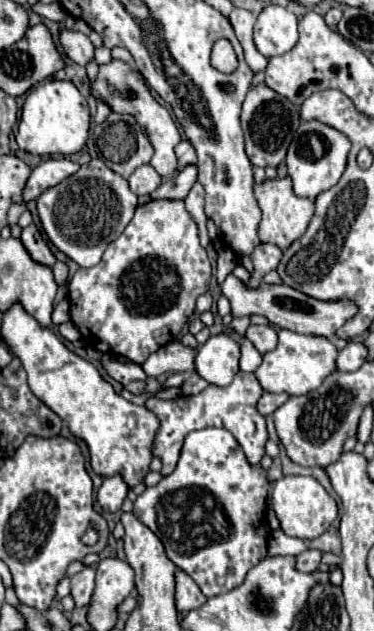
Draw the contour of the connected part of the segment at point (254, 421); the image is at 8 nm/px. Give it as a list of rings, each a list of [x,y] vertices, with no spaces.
[[[237,372],[233,382],[227,388],[219,388],[219,386],[209,384],[197,396],[179,396],[179,398],[173,398],[173,400],[149,398],[145,402],[145,406],[151,408],[161,420],[161,428],[157,432],[155,452],[153,452],[155,456],[159,456],[163,460],[161,474],[167,476],[167,474],[173,472],[173,468],[179,460],[179,452],[181,452],[185,436],[193,430],[201,430],[201,428],[207,428],[207,426],[217,426],[217,428],[229,430],[235,436],[235,440],[241,444],[247,460],[251,464],[257,464],[261,460],[261,456],[265,454],[265,442],[267,442],[265,418],[259,416],[259,412],[255,408],[261,394],[263,394],[263,388],[253,374]]]

